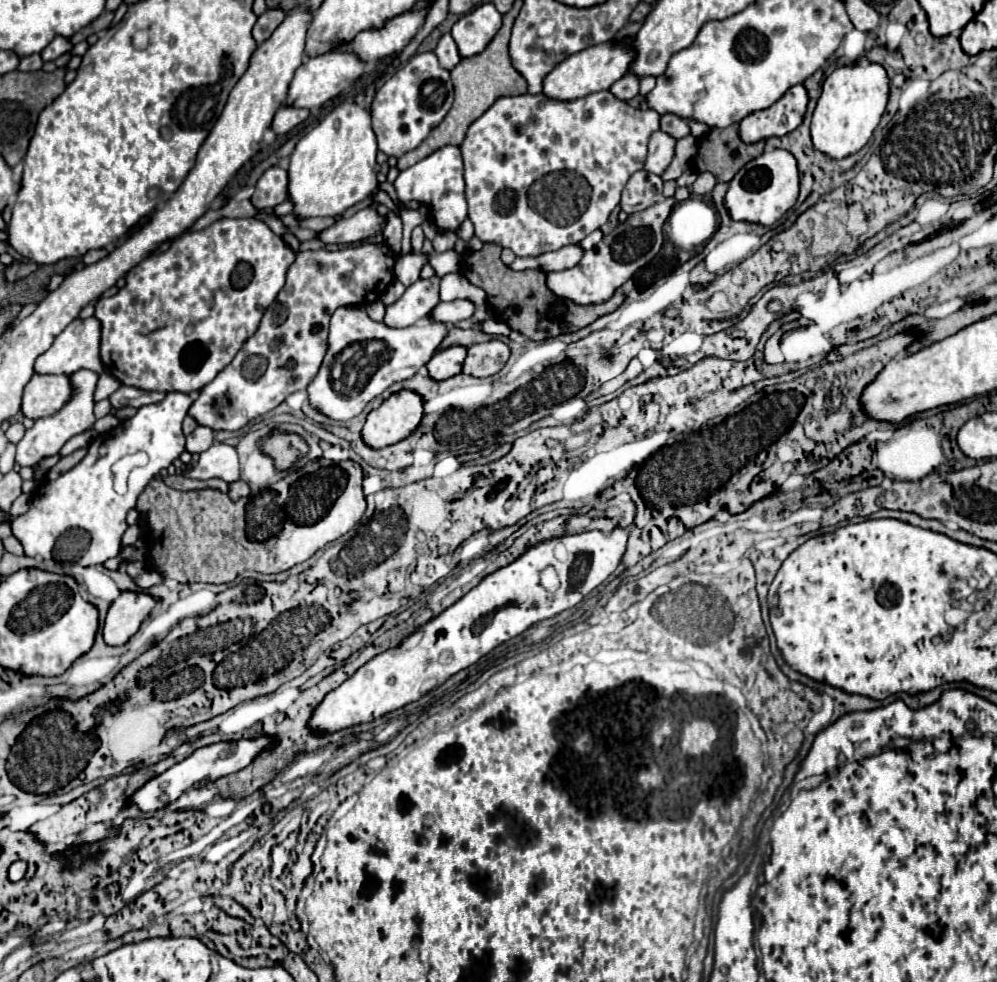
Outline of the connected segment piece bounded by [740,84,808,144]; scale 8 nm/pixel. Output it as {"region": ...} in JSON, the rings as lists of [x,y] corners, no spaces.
{"region":[[[802,84],[792,86],[770,108],[754,112],[740,122],[740,138],[746,144],[766,140],[772,136],[784,136],[800,126],[808,104],[808,94]]]}

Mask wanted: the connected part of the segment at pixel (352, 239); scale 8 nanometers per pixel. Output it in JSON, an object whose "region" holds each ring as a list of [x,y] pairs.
{"region":[[[364,208],[350,218],[336,218],[330,228],[318,232],[318,238],[324,244],[356,244],[380,232],[380,224],[382,216],[374,208]]]}

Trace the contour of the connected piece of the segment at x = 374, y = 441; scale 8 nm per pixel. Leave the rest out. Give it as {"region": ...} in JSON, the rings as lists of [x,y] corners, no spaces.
{"region":[[[414,390],[394,392],[380,408],[372,410],[362,428],[362,438],[372,448],[384,448],[408,438],[424,416],[424,398]]]}

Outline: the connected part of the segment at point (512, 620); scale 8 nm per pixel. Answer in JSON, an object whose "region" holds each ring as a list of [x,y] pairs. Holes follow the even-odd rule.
{"region":[[[616,526],[610,534],[602,534],[600,530],[588,530],[582,534],[566,534],[566,536],[550,538],[550,540],[538,542],[534,546],[528,546],[526,552],[520,554],[514,562],[510,562],[508,566],[482,578],[482,582],[476,588],[472,588],[468,594],[464,594],[460,600],[456,600],[450,608],[440,612],[434,620],[426,622],[416,632],[412,632],[406,640],[402,640],[402,644],[378,654],[370,662],[366,662],[360,670],[356,670],[354,676],[350,676],[342,686],[332,690],[322,700],[322,704],[316,708],[316,712],[310,720],[310,726],[320,732],[336,732],[336,730],[350,728],[350,726],[356,726],[362,722],[372,722],[388,712],[394,712],[410,702],[416,702],[420,696],[438,688],[442,682],[446,682],[456,672],[472,666],[476,660],[486,656],[490,650],[494,650],[502,642],[522,634],[524,630],[528,630],[532,624],[536,624],[540,620],[552,618],[552,616],[560,614],[562,610],[576,606],[588,592],[592,592],[596,586],[600,586],[616,570],[616,566],[620,564],[624,552],[626,552],[626,544],[628,544],[628,530],[624,530],[622,526]],[[546,564],[552,564],[558,572],[560,588],[556,594],[550,594],[548,590],[544,590],[540,586],[538,570]]]}

